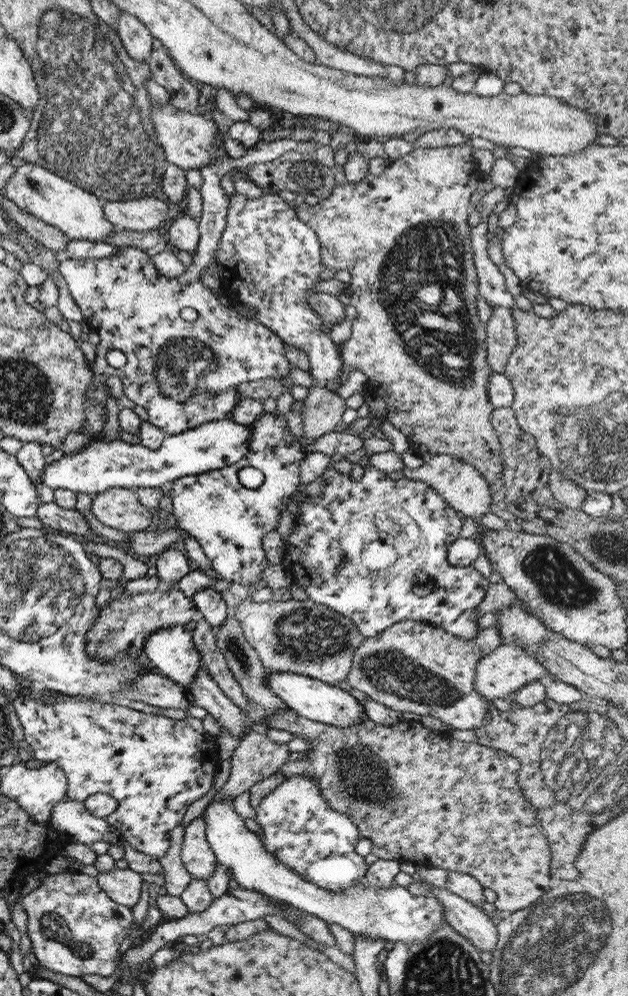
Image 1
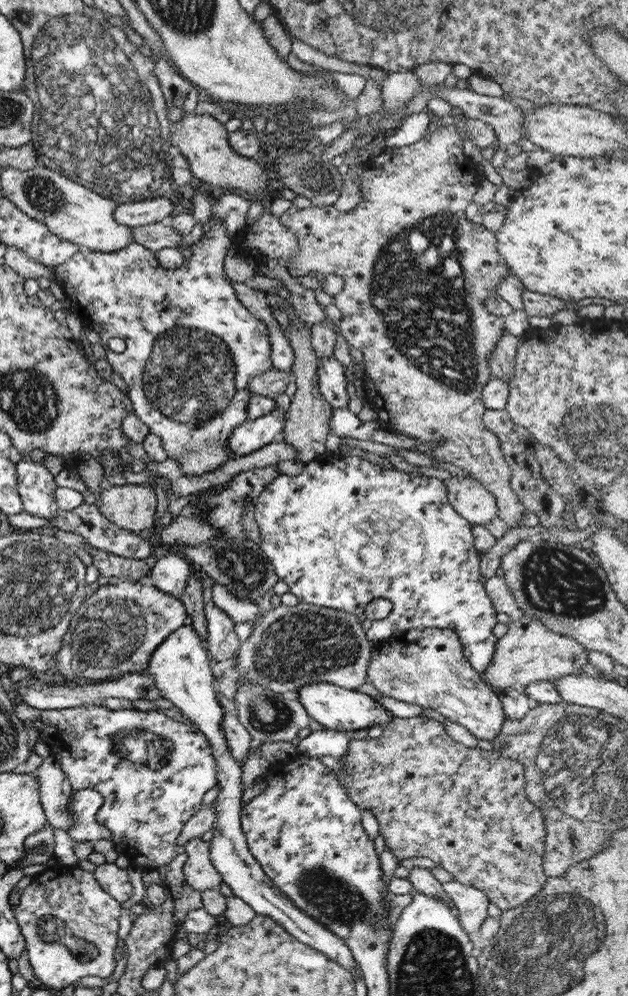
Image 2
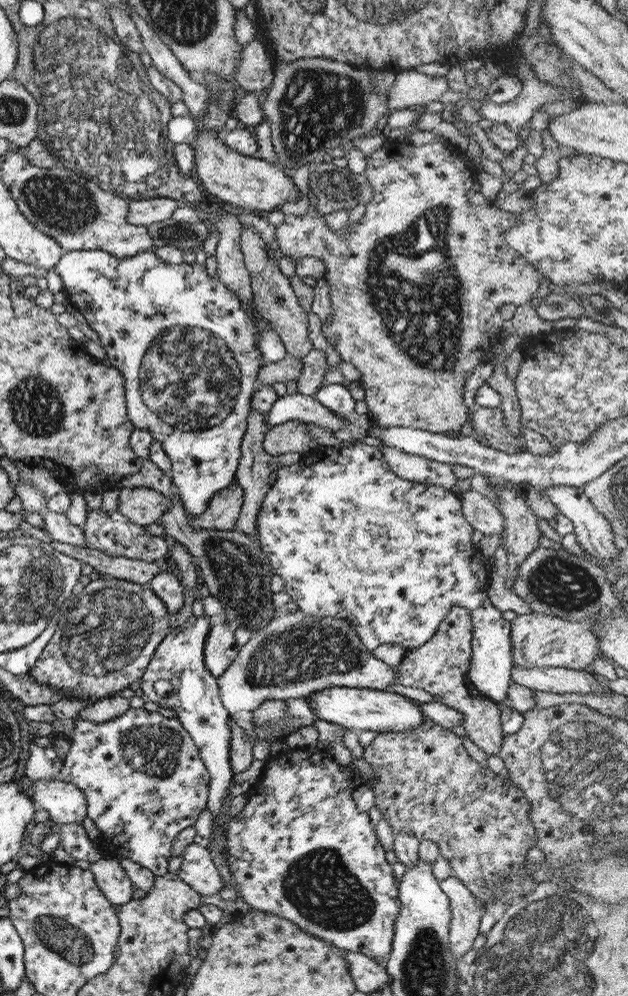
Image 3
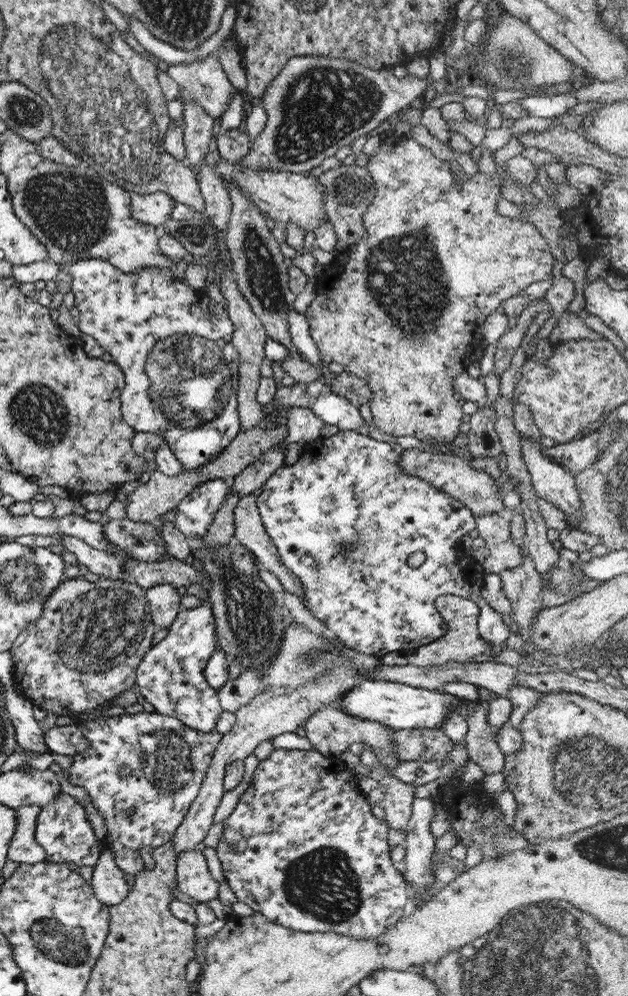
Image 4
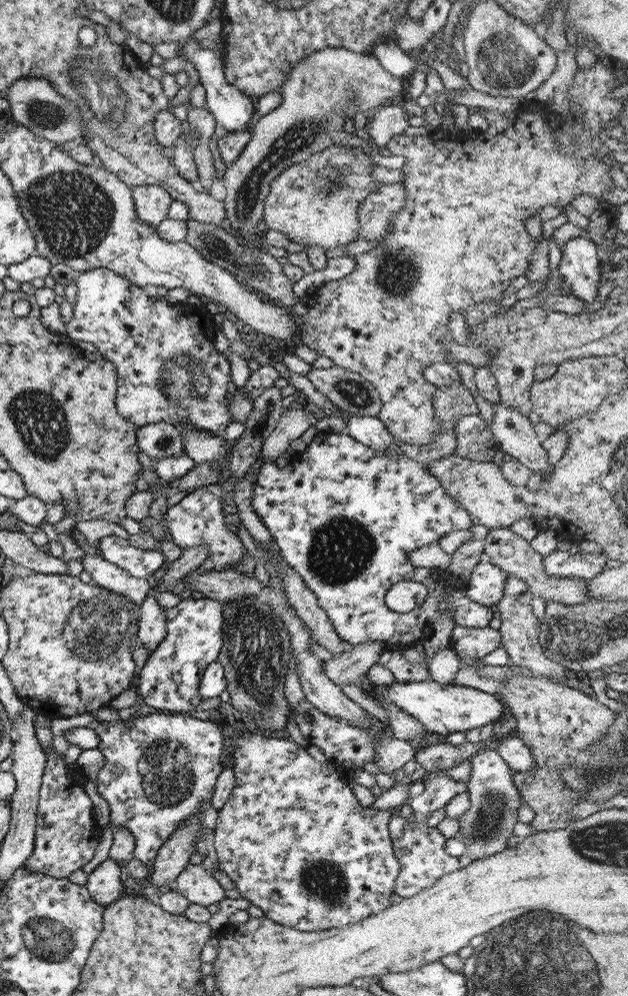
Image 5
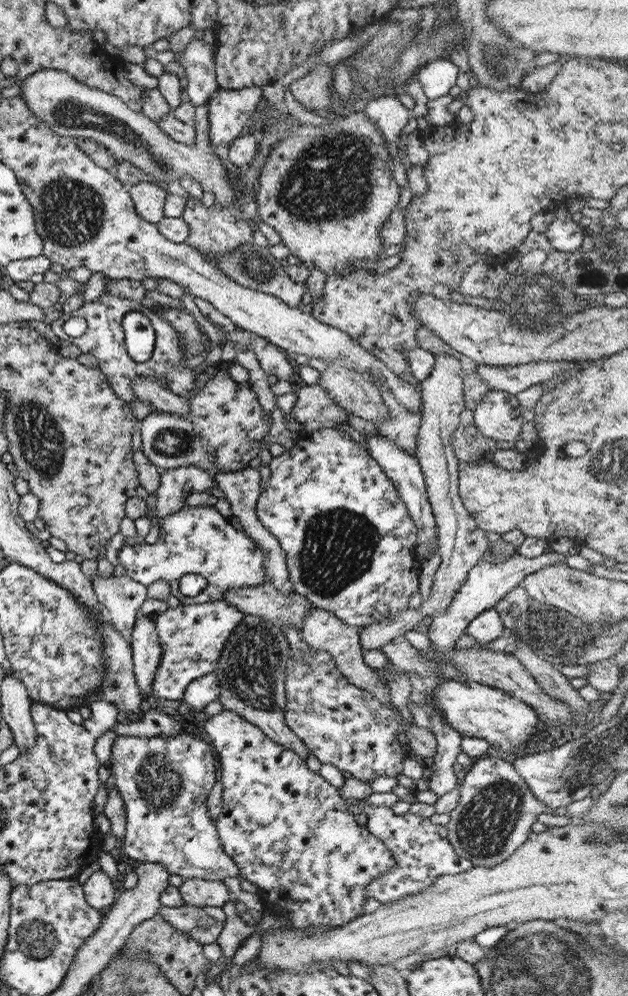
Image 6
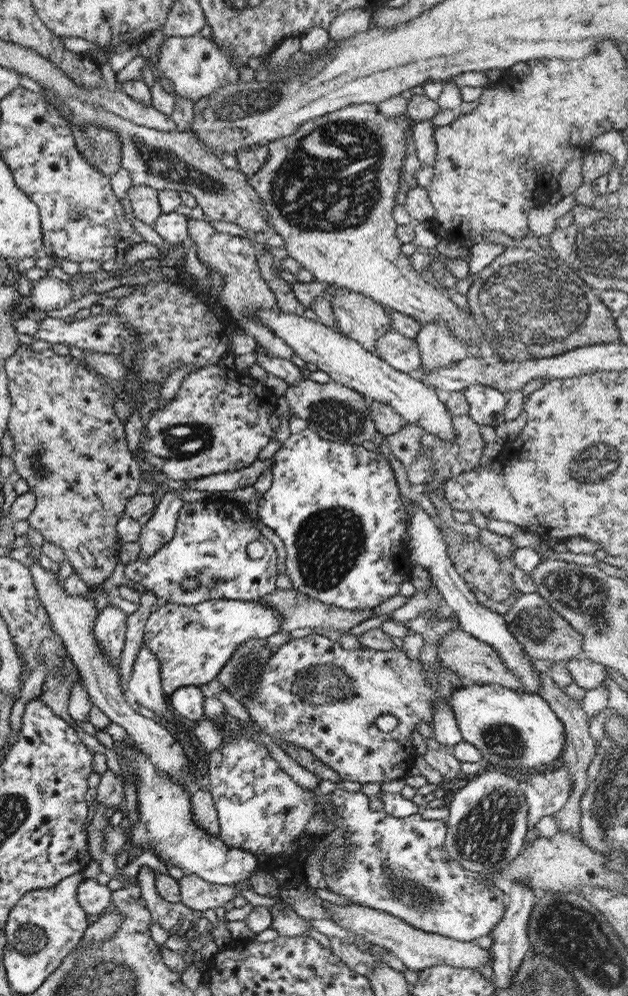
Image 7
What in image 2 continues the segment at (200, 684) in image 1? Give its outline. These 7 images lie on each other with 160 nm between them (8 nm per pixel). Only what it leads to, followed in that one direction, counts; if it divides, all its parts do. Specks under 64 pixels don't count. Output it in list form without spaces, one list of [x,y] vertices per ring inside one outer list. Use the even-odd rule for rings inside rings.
[[[217,690],[214,693],[222,710],[220,727],[226,742],[226,747],[237,764],[241,764],[247,760],[250,750],[249,745],[253,739],[247,730],[245,730],[245,727],[237,720],[234,701],[224,697]]]

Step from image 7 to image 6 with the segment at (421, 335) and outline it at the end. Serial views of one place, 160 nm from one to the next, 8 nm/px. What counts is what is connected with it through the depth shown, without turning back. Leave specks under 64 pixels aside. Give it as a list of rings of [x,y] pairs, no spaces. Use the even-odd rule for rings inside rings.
[[[432,354],[434,365],[428,377],[420,381],[420,400],[422,400],[422,414],[420,427],[416,436],[416,449],[414,457],[417,459],[426,497],[428,498],[435,525],[437,526],[437,554],[439,555],[439,567],[433,575],[429,597],[421,600],[417,610],[407,609],[395,616],[388,616],[377,624],[363,627],[358,634],[360,648],[364,650],[380,649],[392,638],[401,636],[405,631],[412,629],[421,621],[421,617],[441,614],[450,604],[455,592],[467,577],[467,572],[476,566],[483,558],[483,553],[488,547],[485,531],[475,525],[475,521],[462,505],[458,495],[458,467],[459,460],[455,456],[450,436],[458,427],[460,412],[465,409],[463,402],[463,377],[461,364],[450,354]]]

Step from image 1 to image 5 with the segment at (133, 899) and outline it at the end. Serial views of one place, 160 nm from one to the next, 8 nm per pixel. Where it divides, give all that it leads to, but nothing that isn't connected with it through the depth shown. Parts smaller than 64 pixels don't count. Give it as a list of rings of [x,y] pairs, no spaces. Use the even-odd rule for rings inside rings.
[[[107,858],[87,875],[84,887],[97,904],[109,905],[124,893],[119,868],[120,863]]]

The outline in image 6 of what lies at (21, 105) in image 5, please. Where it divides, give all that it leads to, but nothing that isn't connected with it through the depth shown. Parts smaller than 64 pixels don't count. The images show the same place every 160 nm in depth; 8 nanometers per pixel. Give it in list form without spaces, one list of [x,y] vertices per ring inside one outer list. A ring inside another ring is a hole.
[[[41,70],[35,72],[33,75],[24,79],[20,83],[19,96],[27,105],[27,109],[33,113],[33,117],[37,121],[41,121],[49,131],[53,131],[55,135],[68,136],[68,138],[89,138],[93,142],[104,146],[109,153],[117,161],[127,161],[133,166],[136,166],[140,171],[145,174],[151,175],[151,184],[159,187],[159,182],[165,182],[165,186],[169,186],[169,182],[175,180],[197,180],[201,186],[201,192],[212,193],[214,200],[213,205],[221,207],[233,212],[229,204],[236,202],[237,194],[233,190],[233,185],[229,184],[227,180],[227,173],[225,167],[219,163],[219,157],[215,155],[213,149],[207,147],[209,143],[209,122],[207,121],[207,105],[201,104],[197,110],[198,113],[191,122],[195,129],[195,140],[193,144],[179,144],[175,140],[171,140],[169,136],[165,135],[156,124],[143,116],[143,114],[133,112],[127,109],[125,104],[118,100],[115,96],[100,92],[85,85],[77,83],[71,79],[65,72],[55,70]]]

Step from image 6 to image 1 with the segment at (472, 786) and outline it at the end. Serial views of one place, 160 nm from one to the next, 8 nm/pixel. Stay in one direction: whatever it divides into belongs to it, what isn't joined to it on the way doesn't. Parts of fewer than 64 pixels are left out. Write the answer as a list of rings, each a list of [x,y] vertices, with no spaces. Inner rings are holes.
[[[402,620],[353,649],[345,681],[391,710],[433,716],[451,729],[471,730],[486,723],[486,710],[491,706],[491,701],[474,689],[476,662],[500,643],[496,626],[480,628],[473,638],[464,639],[429,623]]]

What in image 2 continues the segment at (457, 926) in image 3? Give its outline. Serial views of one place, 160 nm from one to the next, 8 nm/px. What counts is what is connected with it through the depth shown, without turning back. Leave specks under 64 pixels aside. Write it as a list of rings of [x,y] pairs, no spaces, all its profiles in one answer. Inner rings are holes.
[[[455,880],[442,884],[457,914],[460,927],[469,934],[478,930],[487,915],[488,898],[484,892]]]

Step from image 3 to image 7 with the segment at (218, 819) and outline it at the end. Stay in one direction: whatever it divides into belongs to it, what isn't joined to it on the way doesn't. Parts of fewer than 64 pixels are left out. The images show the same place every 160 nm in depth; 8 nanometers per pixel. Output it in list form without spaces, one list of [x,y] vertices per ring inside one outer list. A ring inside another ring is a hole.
[[[217,599],[192,606],[167,603],[149,614],[142,640],[159,662],[160,687],[169,695],[177,688],[209,682],[245,639],[265,639],[280,632],[279,625],[280,614],[257,601]]]

